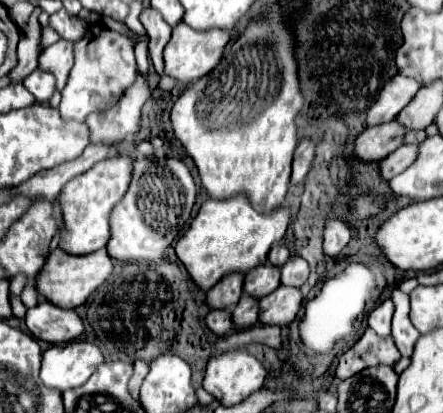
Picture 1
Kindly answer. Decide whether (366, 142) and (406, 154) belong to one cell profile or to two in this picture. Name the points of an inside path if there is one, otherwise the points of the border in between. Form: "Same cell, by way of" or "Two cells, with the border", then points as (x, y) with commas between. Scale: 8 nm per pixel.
Two cells, with the border (380, 162), (383, 161), (385, 157), (388, 157), (391, 153), (393, 153), (393, 151), (396, 151), (399, 147), (401, 147), (401, 145), (404, 145)

